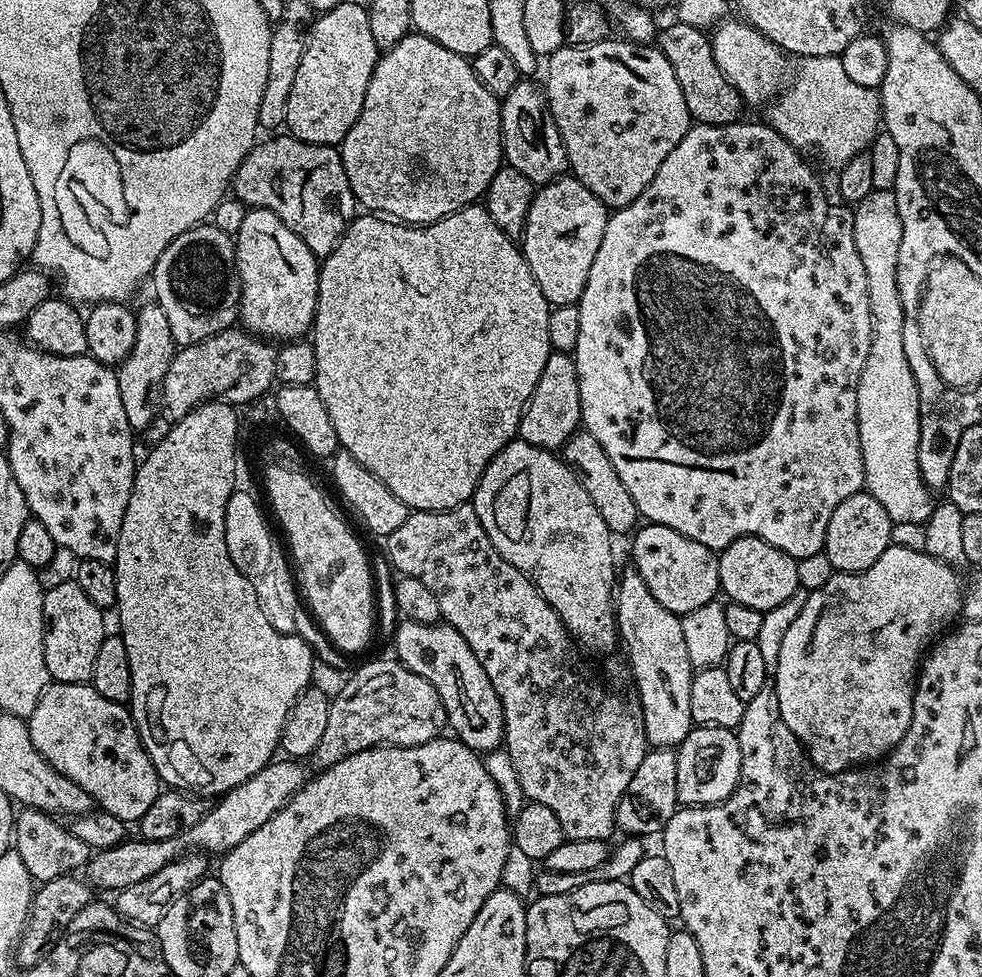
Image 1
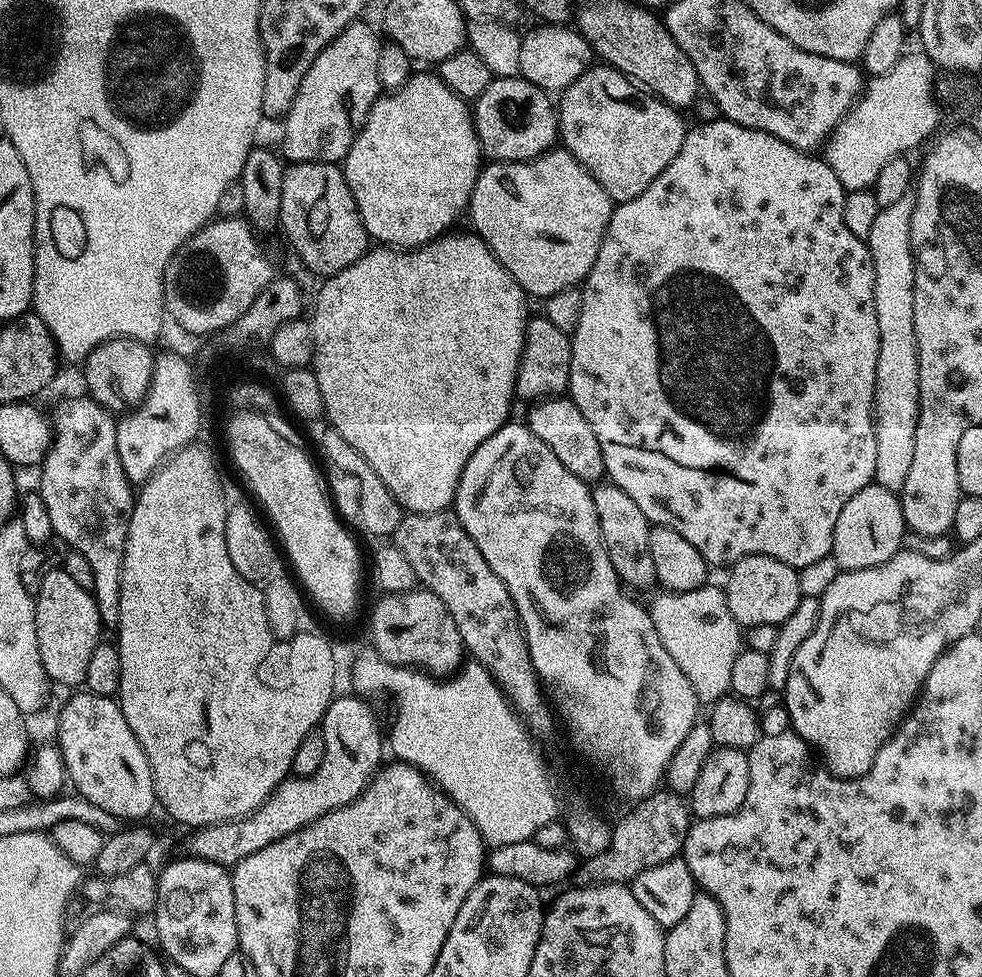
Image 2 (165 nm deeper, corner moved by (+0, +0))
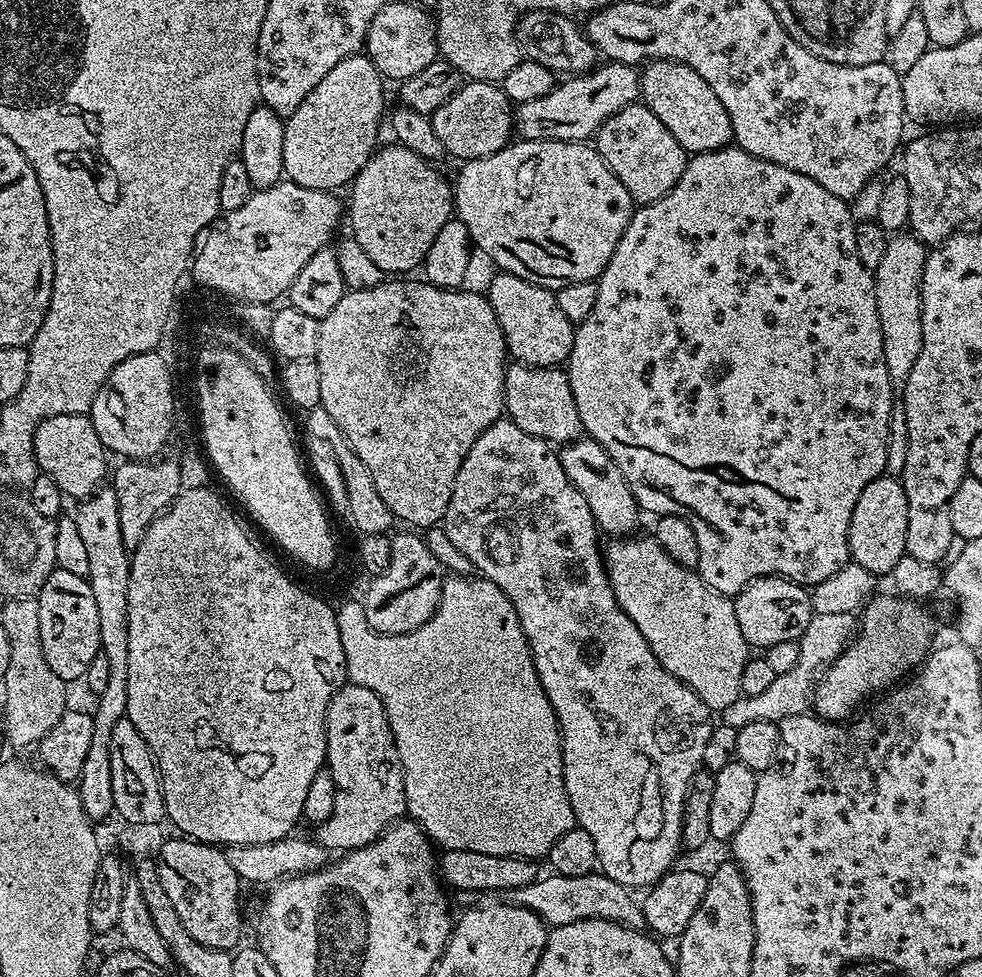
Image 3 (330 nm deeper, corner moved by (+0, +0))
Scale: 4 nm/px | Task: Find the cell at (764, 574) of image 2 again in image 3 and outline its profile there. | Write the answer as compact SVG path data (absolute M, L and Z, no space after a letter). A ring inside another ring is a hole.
M763 576L754 578L734 597L734 614L738 618L738 630L742 630L742 638L749 649L763 650L775 646L778 642L799 641L806 630L812 616L812 598L809 589L803 584L796 584L781 576Z

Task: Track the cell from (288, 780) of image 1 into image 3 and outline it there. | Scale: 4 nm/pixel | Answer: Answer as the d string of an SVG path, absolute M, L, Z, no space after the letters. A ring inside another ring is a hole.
M346 682L330 698L328 717L324 719L326 738L328 739L328 755L326 770L334 778L336 793L334 794L334 814L326 818L326 822L315 825L314 839L323 848L335 850L343 854L354 848L361 848L374 843L377 838L407 813L408 803L404 793L404 775L402 762L398 758L398 750L394 746L394 734L388 725L386 710L374 694L374 690L366 690L366 686Z

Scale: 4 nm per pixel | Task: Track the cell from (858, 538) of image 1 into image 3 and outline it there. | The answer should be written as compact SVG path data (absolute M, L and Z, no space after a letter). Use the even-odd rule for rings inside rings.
M887 474L874 478L858 494L858 502L854 502L854 514L850 514L850 526L848 527L848 554L851 563L870 570L877 578L887 577L898 566L898 558L906 555L906 490L899 479Z

